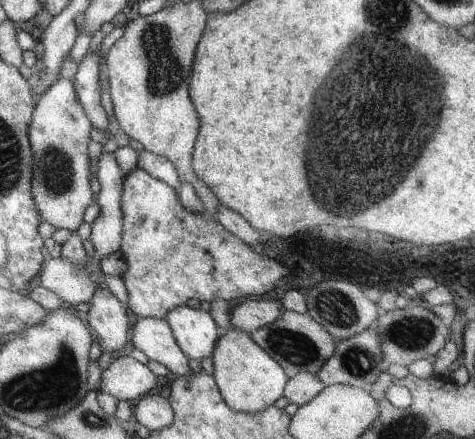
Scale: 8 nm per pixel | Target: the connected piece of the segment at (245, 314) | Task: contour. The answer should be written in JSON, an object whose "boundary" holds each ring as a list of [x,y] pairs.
{"boundary":[[[247,299],[238,305],[235,304],[235,308],[230,314],[231,324],[233,327],[251,334],[258,328],[275,322],[285,310],[286,308],[280,300]]]}

